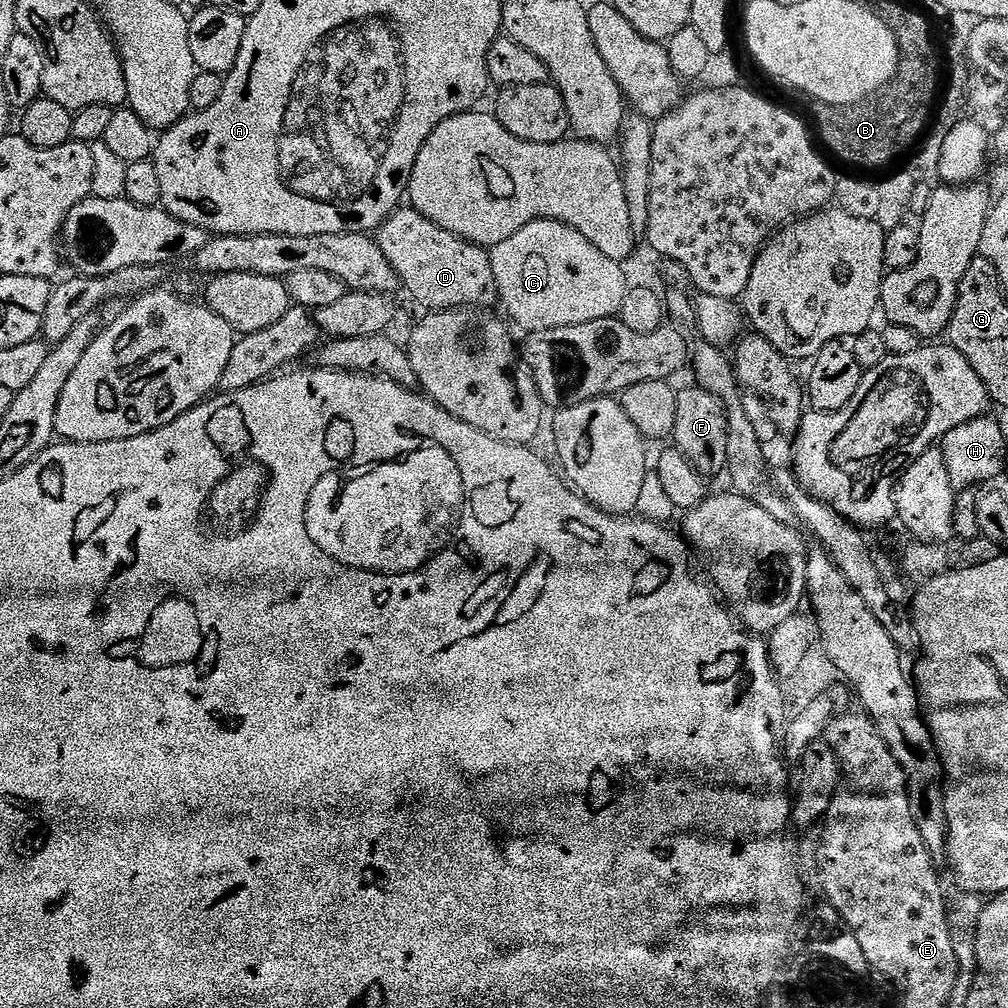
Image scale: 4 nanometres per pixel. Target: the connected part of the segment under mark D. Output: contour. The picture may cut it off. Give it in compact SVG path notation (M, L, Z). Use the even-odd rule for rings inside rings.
M401 206L389 214L375 233L374 239L376 245L382 250L382 254L386 254L386 262L390 262L390 266L394 266L396 277L400 280L403 291L408 291L418 303L425 304L425 309L439 310L441 308L463 308L465 306L472 306L477 302L483 301L480 299L482 299L488 291L491 293L493 289L495 289L496 279L494 278L494 270L492 269L492 258L481 245L471 244L468 240L463 240L460 236L456 236L452 232L447 232L444 228L439 228L433 220L426 219L424 215L417 212L416 209L411 206Z

